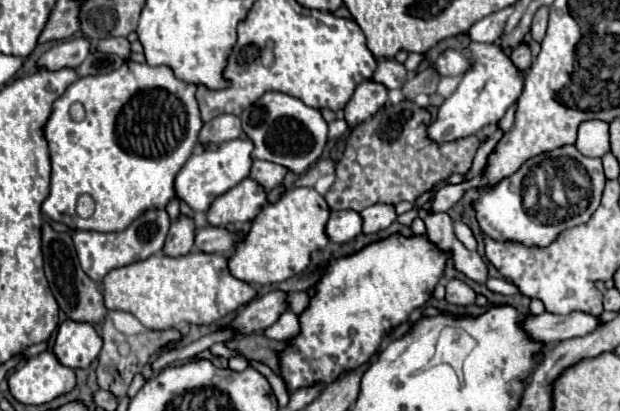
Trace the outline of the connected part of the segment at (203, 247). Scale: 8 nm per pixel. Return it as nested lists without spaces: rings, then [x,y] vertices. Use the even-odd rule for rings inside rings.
[[[203,227],[195,231],[195,251],[201,253],[231,253],[235,241],[245,233],[231,235],[225,227]]]

